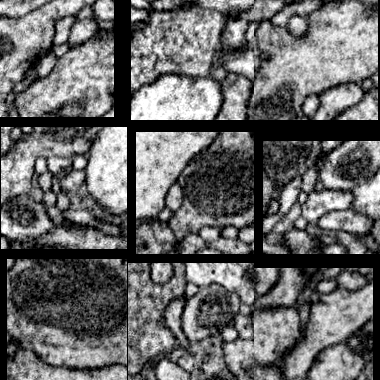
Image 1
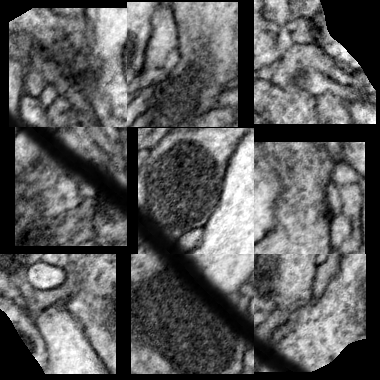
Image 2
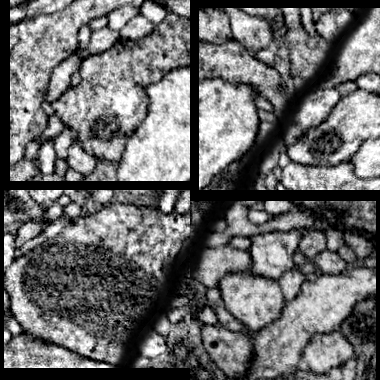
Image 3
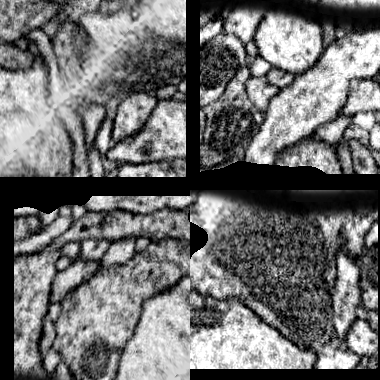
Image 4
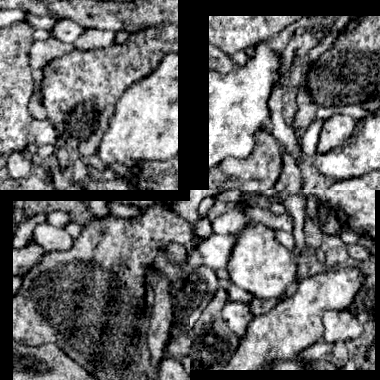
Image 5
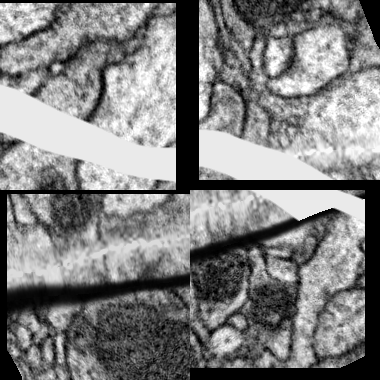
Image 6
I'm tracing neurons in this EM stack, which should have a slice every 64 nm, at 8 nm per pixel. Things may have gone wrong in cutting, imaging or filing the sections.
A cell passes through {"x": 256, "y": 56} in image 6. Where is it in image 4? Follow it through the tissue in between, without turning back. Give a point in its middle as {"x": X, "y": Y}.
{"x": 103, "y": 143}

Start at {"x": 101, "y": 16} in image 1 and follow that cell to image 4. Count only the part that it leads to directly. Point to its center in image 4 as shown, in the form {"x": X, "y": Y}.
{"x": 97, "y": 250}

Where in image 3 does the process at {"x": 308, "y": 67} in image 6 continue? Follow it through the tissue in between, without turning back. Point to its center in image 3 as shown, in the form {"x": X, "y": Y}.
{"x": 364, "y": 116}

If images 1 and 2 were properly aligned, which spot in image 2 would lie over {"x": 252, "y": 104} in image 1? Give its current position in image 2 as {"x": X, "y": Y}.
{"x": 203, "y": 113}

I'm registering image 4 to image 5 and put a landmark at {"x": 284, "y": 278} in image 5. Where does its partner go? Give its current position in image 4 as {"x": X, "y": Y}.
{"x": 308, "y": 45}

